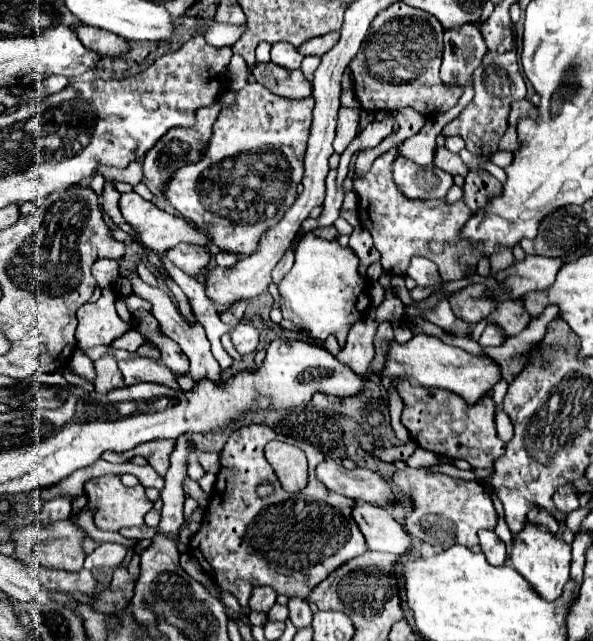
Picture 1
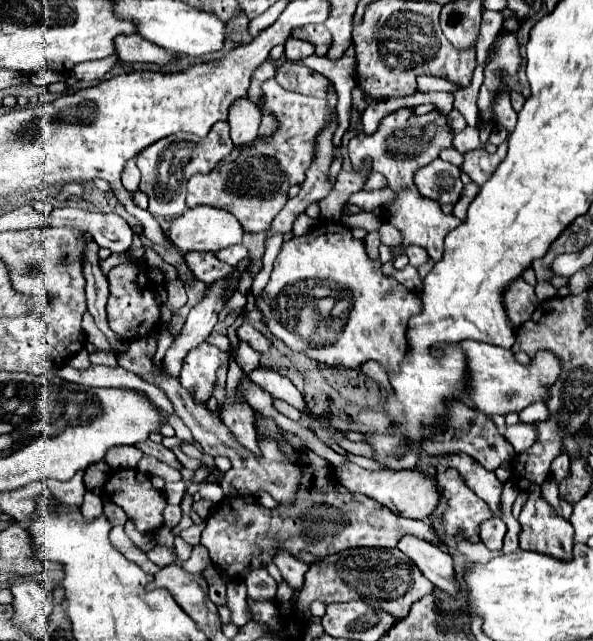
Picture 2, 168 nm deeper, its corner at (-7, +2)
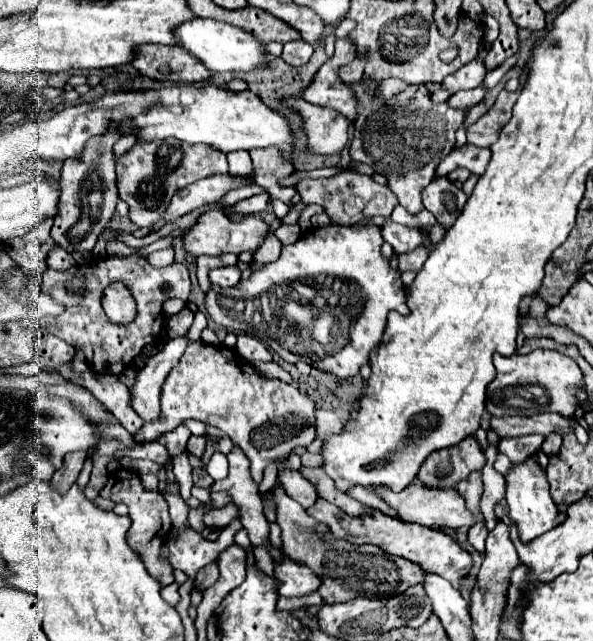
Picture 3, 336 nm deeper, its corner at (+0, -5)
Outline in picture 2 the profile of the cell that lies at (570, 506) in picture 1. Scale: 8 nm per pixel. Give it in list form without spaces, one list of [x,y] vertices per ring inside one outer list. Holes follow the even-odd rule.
[[[561,452],[561,456],[557,456],[551,464],[551,472],[555,476],[555,480],[563,480],[567,474],[569,474],[569,454],[567,452]]]

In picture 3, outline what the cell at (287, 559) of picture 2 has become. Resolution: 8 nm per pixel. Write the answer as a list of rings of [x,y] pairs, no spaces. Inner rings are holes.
[[[234,445],[232,451],[230,451],[226,457],[228,457],[228,463],[230,463],[230,473],[228,473],[228,477],[222,479],[222,481],[216,481],[208,491],[210,491],[210,493],[214,493],[214,491],[224,491],[224,493],[228,493],[228,495],[232,497],[232,503],[234,503],[234,505],[238,507],[238,511],[240,511],[240,521],[242,521],[244,529],[248,531],[248,537],[250,537],[252,545],[254,545],[254,547],[260,547],[260,545],[268,543],[270,555],[272,555],[272,559],[274,559],[274,565],[280,565],[284,553],[282,553],[282,549],[278,549],[278,547],[274,547],[274,545],[270,543],[270,527],[268,527],[268,521],[266,521],[266,517],[264,517],[264,505],[262,505],[262,499],[260,499],[258,483],[254,483],[254,479],[252,479],[252,475],[250,475],[250,461],[248,461],[248,457],[242,453],[242,449],[238,449],[238,445]]]

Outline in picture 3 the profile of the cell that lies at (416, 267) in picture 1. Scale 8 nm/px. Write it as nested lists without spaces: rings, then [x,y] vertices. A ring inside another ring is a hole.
[[[386,219],[386,223],[380,227],[380,233],[382,233],[382,239],[388,241],[396,253],[410,253],[422,243],[420,229],[398,225],[390,219]]]

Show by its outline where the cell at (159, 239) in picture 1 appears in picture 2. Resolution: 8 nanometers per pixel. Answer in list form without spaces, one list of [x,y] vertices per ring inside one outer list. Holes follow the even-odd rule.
[[[197,206],[197,208],[189,208],[187,212],[183,212],[181,216],[171,220],[171,242],[183,252],[195,252],[195,250],[217,252],[231,244],[241,244],[241,238],[243,238],[241,224],[237,222],[237,218],[233,214],[229,214],[227,210],[221,210],[221,208]]]

